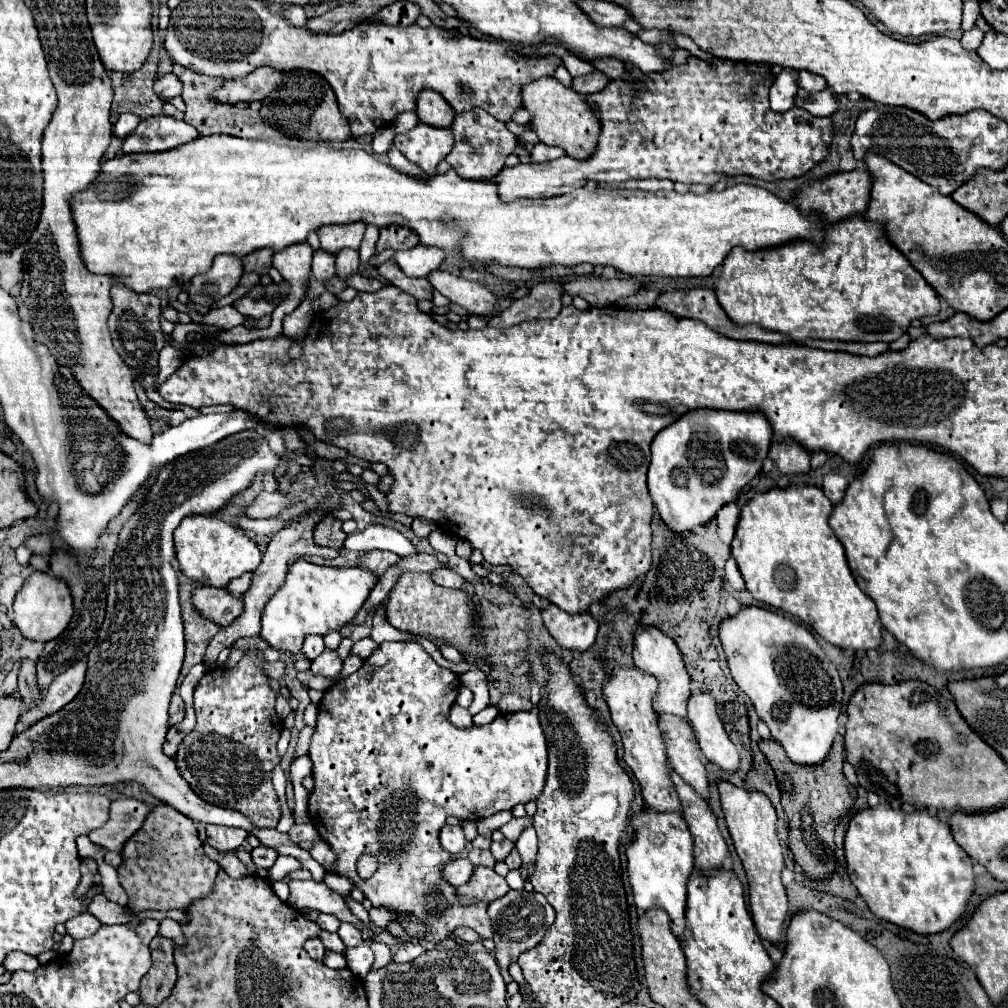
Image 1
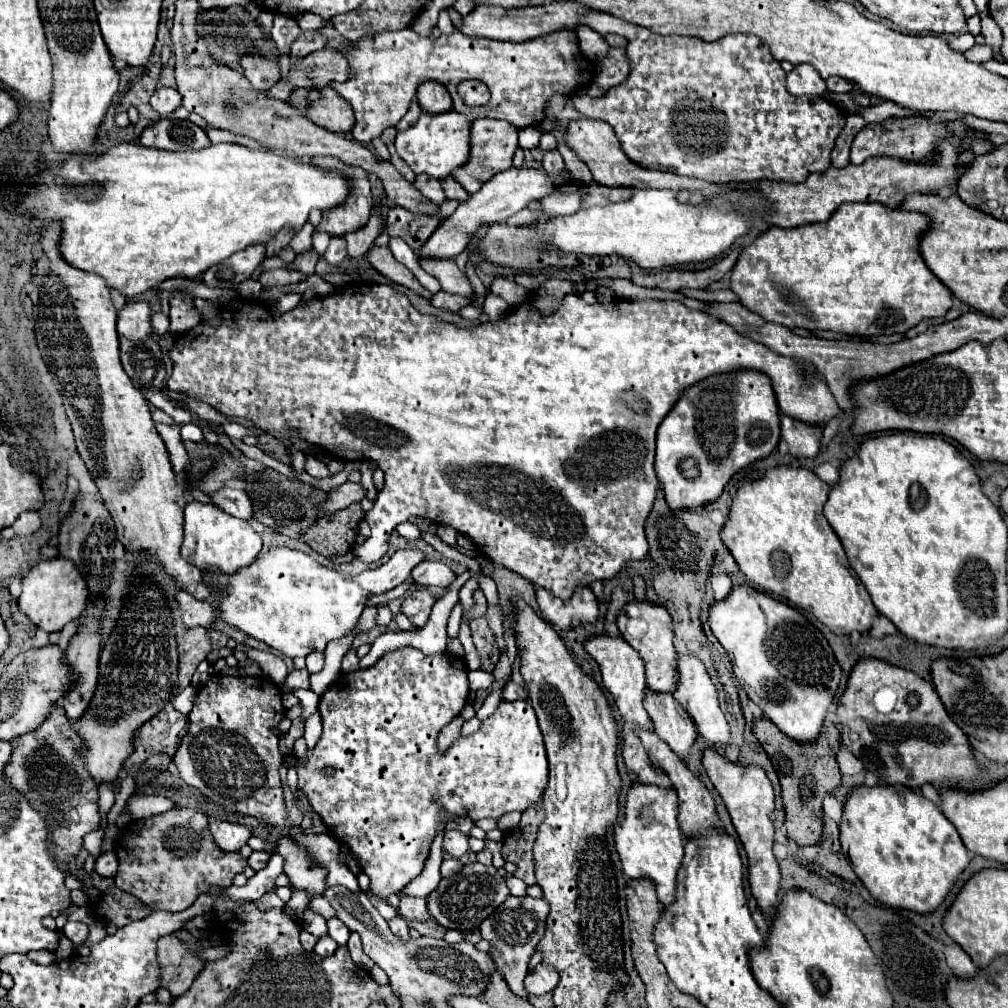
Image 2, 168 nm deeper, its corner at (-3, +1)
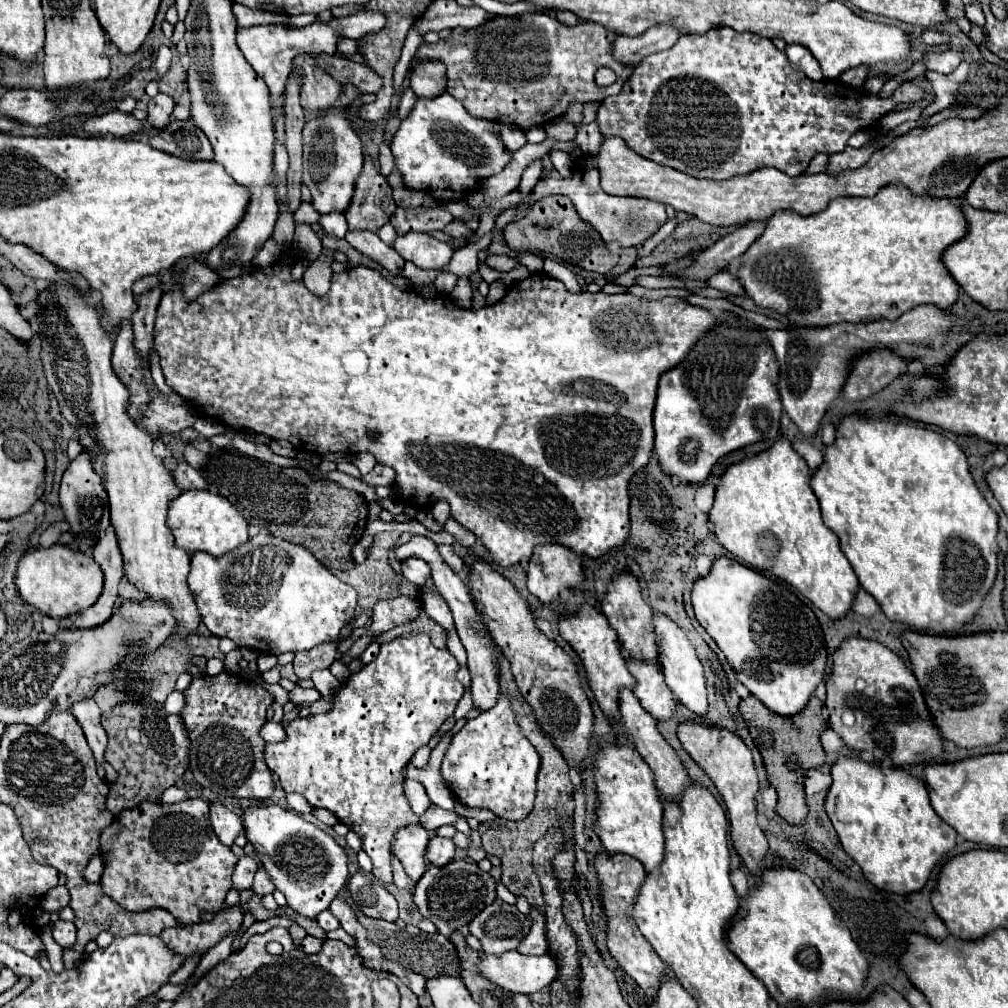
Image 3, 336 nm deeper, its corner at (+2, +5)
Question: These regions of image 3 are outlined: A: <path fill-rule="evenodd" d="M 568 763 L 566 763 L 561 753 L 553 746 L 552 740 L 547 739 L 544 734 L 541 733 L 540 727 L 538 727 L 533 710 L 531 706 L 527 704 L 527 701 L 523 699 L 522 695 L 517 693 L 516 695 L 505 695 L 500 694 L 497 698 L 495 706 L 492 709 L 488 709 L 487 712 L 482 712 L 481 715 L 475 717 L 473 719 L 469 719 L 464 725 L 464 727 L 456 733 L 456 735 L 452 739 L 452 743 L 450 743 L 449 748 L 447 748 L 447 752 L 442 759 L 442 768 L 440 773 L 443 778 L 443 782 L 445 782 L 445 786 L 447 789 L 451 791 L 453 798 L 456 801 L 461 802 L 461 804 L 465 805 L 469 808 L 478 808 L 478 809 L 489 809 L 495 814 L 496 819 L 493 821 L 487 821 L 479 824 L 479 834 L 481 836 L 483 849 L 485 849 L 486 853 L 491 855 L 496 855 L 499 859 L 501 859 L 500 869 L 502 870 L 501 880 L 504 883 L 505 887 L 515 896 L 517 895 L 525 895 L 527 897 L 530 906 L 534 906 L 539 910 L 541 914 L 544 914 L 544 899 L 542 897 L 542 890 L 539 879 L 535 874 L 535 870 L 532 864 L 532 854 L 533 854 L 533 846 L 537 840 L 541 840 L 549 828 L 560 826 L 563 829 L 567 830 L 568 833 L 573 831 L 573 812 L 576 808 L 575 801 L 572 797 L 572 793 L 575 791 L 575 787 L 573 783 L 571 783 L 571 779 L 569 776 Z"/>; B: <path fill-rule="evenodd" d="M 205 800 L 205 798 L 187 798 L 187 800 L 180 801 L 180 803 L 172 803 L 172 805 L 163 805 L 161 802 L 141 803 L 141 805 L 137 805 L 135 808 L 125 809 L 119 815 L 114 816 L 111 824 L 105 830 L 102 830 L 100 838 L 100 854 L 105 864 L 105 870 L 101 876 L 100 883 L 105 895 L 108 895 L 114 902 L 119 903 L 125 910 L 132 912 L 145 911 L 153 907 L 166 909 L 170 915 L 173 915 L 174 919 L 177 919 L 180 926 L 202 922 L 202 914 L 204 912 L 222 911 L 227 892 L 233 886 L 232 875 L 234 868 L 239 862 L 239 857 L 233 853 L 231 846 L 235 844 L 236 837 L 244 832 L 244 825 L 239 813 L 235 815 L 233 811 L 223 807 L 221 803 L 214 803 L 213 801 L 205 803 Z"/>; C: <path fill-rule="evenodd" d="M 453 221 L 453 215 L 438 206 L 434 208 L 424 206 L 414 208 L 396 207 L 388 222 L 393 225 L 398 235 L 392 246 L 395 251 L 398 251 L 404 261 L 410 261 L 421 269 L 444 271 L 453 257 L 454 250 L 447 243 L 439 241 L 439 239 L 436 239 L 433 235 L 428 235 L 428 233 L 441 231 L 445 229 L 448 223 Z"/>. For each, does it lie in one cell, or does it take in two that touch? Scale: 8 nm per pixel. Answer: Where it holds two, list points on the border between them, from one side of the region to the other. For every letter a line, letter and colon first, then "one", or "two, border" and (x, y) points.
A: two, border (512, 695), (518, 724), (538, 752), (540, 766), (530, 812), (518, 820), (496, 817)
B: two, border (210, 803), (208, 819), (212, 831), (223, 844), (230, 848)
C: two, border (427, 234), (425, 232), (410, 231), (398, 236)

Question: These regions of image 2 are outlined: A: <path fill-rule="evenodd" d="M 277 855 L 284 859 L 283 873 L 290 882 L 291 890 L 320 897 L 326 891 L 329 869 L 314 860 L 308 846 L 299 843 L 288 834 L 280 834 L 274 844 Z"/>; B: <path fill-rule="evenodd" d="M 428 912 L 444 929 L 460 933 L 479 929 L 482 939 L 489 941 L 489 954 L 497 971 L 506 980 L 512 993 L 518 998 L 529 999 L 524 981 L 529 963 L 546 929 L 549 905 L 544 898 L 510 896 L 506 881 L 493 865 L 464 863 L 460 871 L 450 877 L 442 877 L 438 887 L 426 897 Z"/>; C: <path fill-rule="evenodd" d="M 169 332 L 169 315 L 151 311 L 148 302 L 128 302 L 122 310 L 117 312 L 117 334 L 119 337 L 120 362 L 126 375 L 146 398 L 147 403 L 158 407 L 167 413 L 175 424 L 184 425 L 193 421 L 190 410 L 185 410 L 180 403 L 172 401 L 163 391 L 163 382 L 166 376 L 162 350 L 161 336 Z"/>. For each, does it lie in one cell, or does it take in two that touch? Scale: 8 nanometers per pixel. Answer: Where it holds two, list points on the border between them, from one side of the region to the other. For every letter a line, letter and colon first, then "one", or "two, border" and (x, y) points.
A: one
B: two, border (509, 896), (479, 925), (479, 928)
C: two, border (152, 311), (149, 317), (150, 326), (153, 332), (160, 336)

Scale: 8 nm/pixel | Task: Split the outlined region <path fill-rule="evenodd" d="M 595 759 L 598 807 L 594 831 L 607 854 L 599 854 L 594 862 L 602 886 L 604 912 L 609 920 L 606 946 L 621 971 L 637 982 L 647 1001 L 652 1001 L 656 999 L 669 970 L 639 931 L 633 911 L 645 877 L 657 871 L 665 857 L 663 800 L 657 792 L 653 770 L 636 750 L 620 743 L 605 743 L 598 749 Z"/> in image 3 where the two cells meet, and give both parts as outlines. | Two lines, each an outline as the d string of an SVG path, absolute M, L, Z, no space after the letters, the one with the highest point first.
M603 744L596 754L595 786L598 791L597 821L595 833L599 836L607 855L630 855L642 863L647 874L657 871L665 857L665 835L663 831L664 808L657 792L653 770L646 765L636 750L623 744Z
M599 854L594 859L596 874L602 886L602 904L605 915L608 917L608 932L606 946L617 960L623 973L629 974L643 989L647 1001L656 999L661 988L661 982L669 974L667 965L655 954L649 941L643 937L637 922L633 917L633 911L637 903L641 885L647 877L642 863L630 855Z

